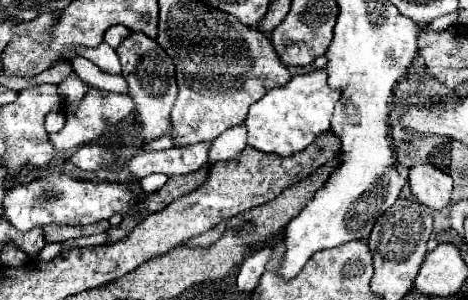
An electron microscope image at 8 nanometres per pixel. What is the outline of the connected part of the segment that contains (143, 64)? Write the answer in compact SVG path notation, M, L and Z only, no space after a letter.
M131 32L131 36L119 46L117 50L123 78L127 80L129 96L135 104L135 126L137 138L143 142L151 142L153 138L161 138L171 130L171 108L177 98L177 80L175 80L175 66L167 52L143 32Z

